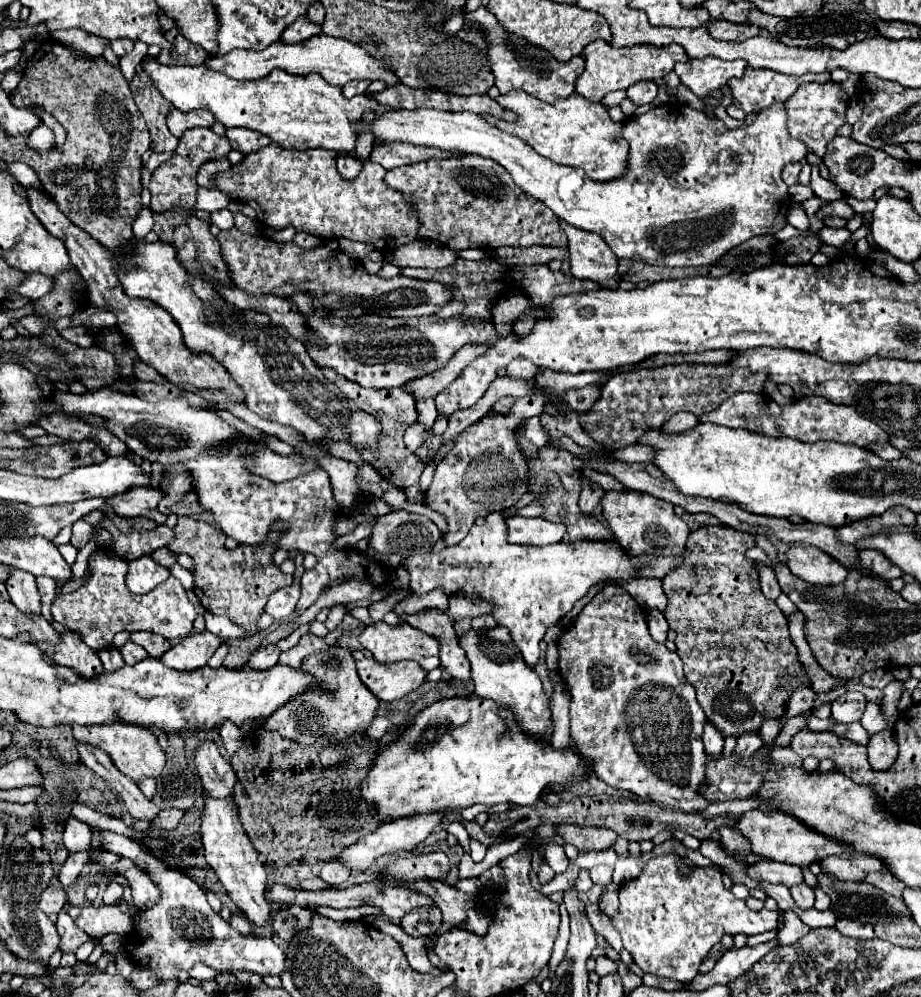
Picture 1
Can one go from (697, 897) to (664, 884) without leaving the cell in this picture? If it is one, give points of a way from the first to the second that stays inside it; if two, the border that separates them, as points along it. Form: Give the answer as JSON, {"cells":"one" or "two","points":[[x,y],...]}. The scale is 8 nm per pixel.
{"cells":"one","points":[[693,898]]}

